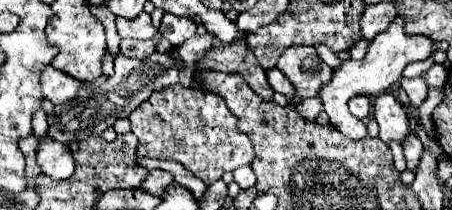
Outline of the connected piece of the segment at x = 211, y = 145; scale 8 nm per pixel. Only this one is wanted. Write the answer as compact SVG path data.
M171 85L151 93L131 115L131 131L139 139L137 157L173 159L207 185L221 179L225 171L251 165L255 149L251 139L237 129L237 117L229 111L221 95L199 91L197 87Z

